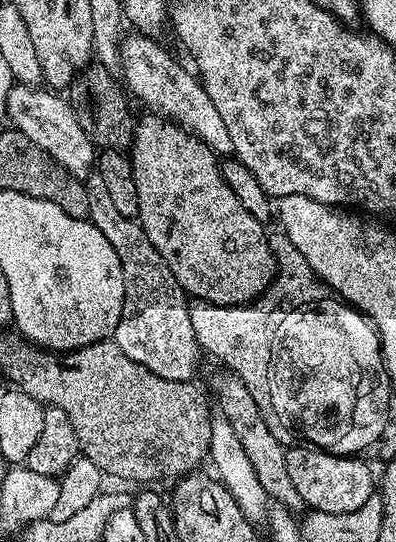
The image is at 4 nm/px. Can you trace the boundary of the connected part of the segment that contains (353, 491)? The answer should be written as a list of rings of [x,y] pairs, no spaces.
[[[312,445],[290,446],[285,452],[287,473],[305,507],[323,513],[351,513],[375,493],[375,475],[369,472],[370,464],[364,458],[335,455],[332,450]]]

